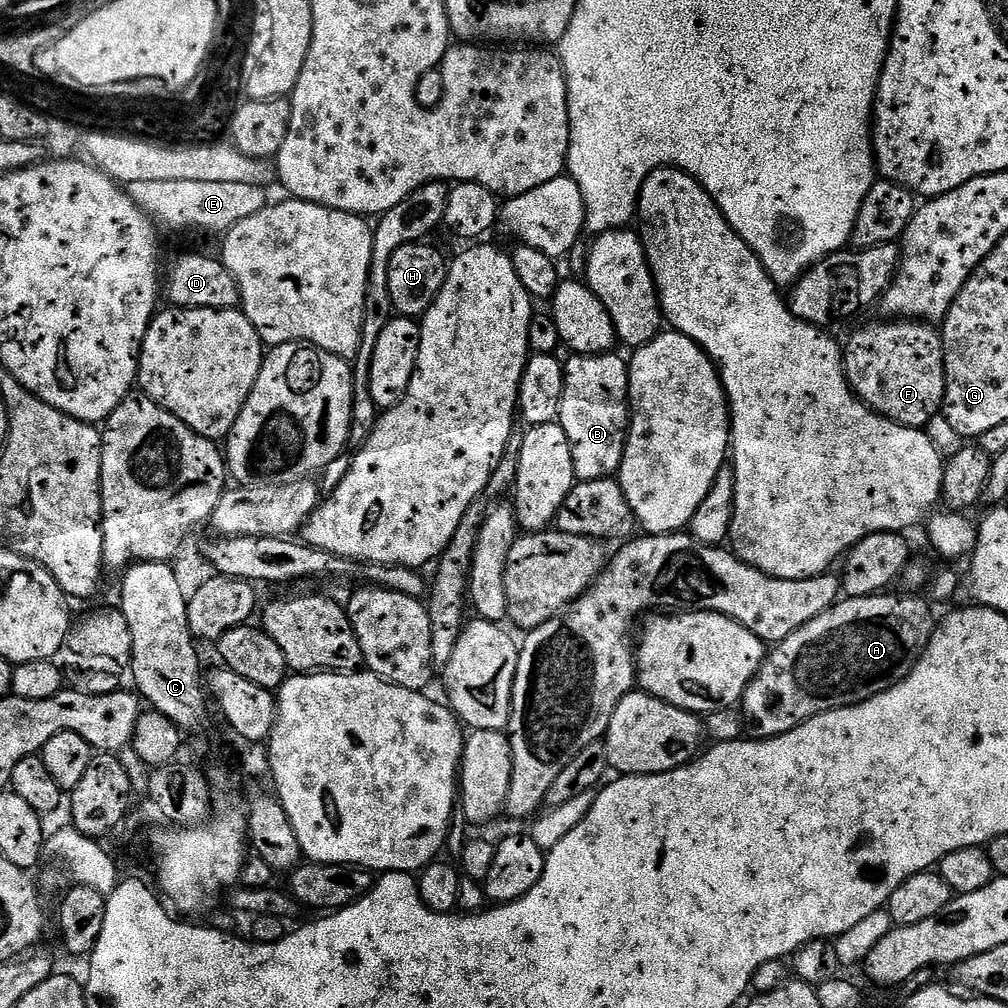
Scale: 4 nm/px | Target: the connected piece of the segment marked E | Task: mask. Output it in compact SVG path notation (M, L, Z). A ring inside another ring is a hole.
M132 182L126 186L131 200L148 216L158 219L174 228L198 228L208 232L223 234L245 218L258 214L259 210L267 207L270 198L267 189L243 185L242 182Z

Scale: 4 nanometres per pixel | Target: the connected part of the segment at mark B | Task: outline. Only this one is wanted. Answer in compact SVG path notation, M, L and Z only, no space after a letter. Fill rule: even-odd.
M601 354L599 356L569 355L563 361L564 393L560 403L558 423L566 430L566 438L570 438L570 450L574 458L574 474L577 481L607 480L615 477L620 470L624 457L624 443L628 441L630 423L630 401L628 399L628 365L625 357L617 354Z

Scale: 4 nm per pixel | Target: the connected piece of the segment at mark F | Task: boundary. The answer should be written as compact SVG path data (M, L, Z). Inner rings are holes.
M901 320L901 324L858 329L852 336L856 345L843 349L844 373L852 391L880 416L907 428L923 429L944 407L944 342L931 323ZM860 344L876 344L876 348Z

